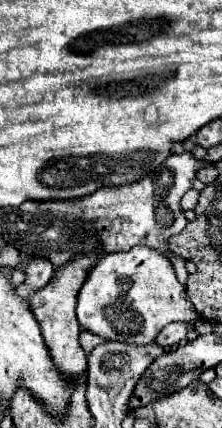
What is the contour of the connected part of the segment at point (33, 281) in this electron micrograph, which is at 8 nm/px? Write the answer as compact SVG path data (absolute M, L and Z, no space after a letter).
M32 258L26 268L26 282L16 288L22 298L28 298L32 292L44 288L54 274L54 266L44 258Z

